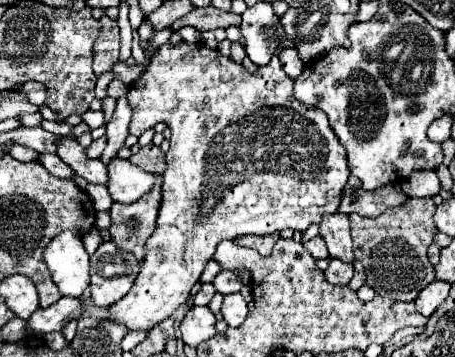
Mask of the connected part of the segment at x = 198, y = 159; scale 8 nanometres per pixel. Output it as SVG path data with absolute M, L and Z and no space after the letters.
M169 41L153 53L147 71L129 87L127 99L129 99L129 105L133 107L133 121L129 125L129 133L139 137L143 131L147 131L147 129L155 127L155 123L163 121L173 131L173 147L169 149L169 167L163 173L161 207L159 207L159 215L157 215L157 227L155 227L153 235L147 239L145 259L141 261L141 271L135 279L135 285L131 287L131 291L125 297L121 297L117 303L109 305L109 309L107 309L107 319L111 323L125 325L129 331L151 331L157 323L171 317L177 311L177 307L183 305L189 299L193 285L199 281L207 261L213 257L215 247L223 239L235 239L235 237L241 237L241 235L267 235L267 233L283 231L285 227L289 227L293 231L305 231L311 223L319 223L323 213L335 213L337 211L339 201L341 201L341 191L343 191L343 187L347 183L347 177L349 177L345 149L339 143L339 139L335 137L327 115L317 107L311 107L311 105L305 105L305 103L297 101L297 97L293 95L293 79L283 71L277 55L267 65L257 67L255 73L249 73L243 65L235 63L233 59L221 55L219 51L207 47L201 41L199 43L181 41L181 43L175 43L175 45Z

